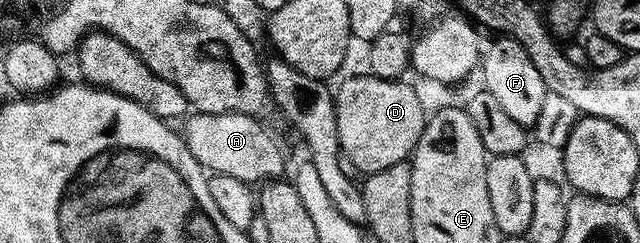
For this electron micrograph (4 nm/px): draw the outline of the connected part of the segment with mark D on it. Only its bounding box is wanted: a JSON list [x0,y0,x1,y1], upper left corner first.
[333,73,427,176]

